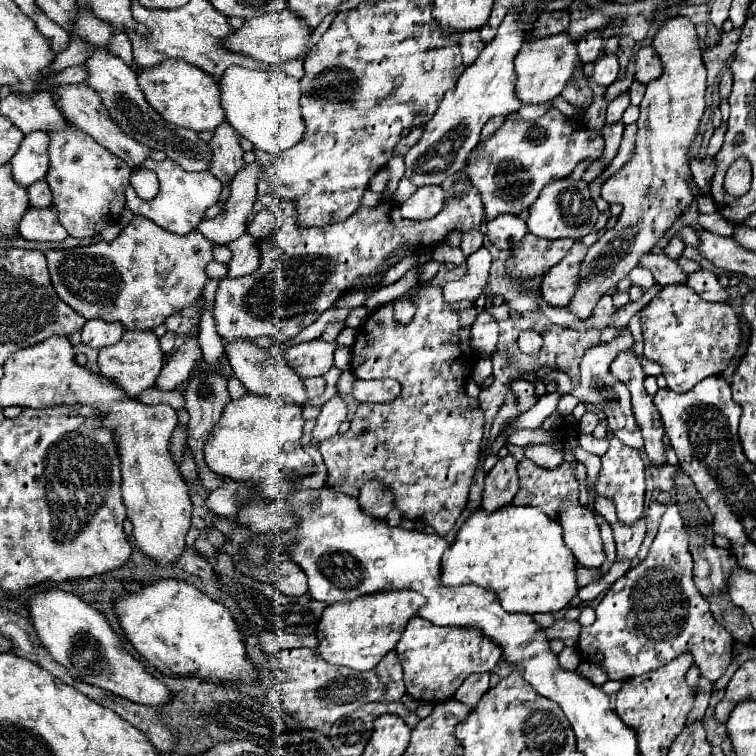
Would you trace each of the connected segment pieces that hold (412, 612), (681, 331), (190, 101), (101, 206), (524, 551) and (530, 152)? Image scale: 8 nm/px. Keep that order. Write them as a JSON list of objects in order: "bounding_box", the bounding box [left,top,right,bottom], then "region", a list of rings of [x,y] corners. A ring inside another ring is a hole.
[{"bounding_box":[317,590,425,672],"region":[[[389,590],[375,592],[369,596],[361,596],[349,602],[329,604],[321,614],[317,624],[317,654],[329,664],[347,666],[359,672],[371,670],[379,664],[379,660],[391,652],[407,626],[407,620],[417,616],[417,610],[425,604],[425,596],[413,590]]]},{"bounding_box":[641,284,741,392],"region":[[[683,284],[667,286],[641,310],[641,330],[645,358],[661,364],[667,386],[675,392],[687,392],[703,378],[721,374],[741,340],[739,318],[729,304],[709,304]]]},{"bounding_box":[137,60,225,132],"region":[[[165,60],[151,68],[139,68],[137,78],[151,108],[171,124],[189,128],[193,132],[201,132],[213,130],[225,120],[225,110],[219,100],[221,92],[217,82],[207,72],[185,60]]]},{"bounding_box":[45,126,131,238],"region":[[[75,126],[63,132],[49,132],[49,138],[51,138],[51,144],[49,144],[51,166],[45,180],[53,192],[53,206],[59,210],[59,220],[69,232],[69,236],[87,238],[87,236],[99,234],[107,224],[117,224],[119,212],[125,206],[125,188],[129,186],[131,168],[121,158],[117,158],[113,152],[97,144],[91,136],[77,130]]]},{"bounding_box":[441,506,577,612],"region":[[[481,506],[475,508],[463,526],[459,528],[455,542],[443,556],[441,562],[441,584],[447,588],[477,584],[485,590],[493,590],[497,600],[507,612],[557,612],[569,604],[577,594],[575,584],[575,556],[563,542],[563,530],[557,520],[545,516],[533,506],[503,506],[495,512],[485,512]]]},{"bounding_box":[463,108,603,220],"region":[[[549,108],[537,120],[519,120],[517,112],[513,112],[493,136],[473,148],[463,172],[481,192],[487,220],[493,220],[499,214],[523,212],[535,202],[547,182],[569,176],[581,160],[595,160],[601,152],[603,136],[583,128],[583,124],[571,126],[557,108]]]}]

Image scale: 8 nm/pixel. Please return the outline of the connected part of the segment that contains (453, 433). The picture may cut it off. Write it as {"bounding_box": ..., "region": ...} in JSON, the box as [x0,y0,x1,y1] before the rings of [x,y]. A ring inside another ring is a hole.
{"bounding_box":[321,286,483,536],"region":[[[417,286],[411,290],[411,302],[417,306],[413,320],[407,326],[395,326],[393,320],[393,302],[373,310],[361,328],[361,340],[353,344],[351,372],[361,380],[375,378],[393,378],[401,382],[401,394],[389,404],[359,404],[351,426],[345,434],[331,436],[321,444],[323,462],[327,466],[327,486],[329,488],[359,488],[365,480],[379,478],[383,480],[393,496],[395,506],[405,518],[423,520],[435,528],[439,536],[445,536],[461,510],[465,508],[469,486],[479,458],[481,438],[483,438],[483,410],[479,408],[477,398],[471,398],[465,392],[465,384],[473,374],[473,366],[479,360],[479,354],[471,348],[471,324],[477,318],[477,308],[473,302],[445,304],[441,296],[441,286]]]}

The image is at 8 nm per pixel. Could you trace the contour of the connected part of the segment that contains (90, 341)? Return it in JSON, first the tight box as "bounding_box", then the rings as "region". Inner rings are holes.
{"bounding_box":[81,320,125,348],"region":[[[89,320],[85,322],[81,330],[83,344],[91,348],[105,348],[111,344],[117,344],[121,340],[121,334],[125,328],[117,322],[103,322],[103,320]]]}

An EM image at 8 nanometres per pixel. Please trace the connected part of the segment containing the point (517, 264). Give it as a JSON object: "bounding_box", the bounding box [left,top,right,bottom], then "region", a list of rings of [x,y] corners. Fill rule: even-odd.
{"bounding_box":[507,234,573,278],"region":[[[527,234],[511,250],[511,258],[507,260],[507,272],[511,276],[523,276],[523,278],[545,274],[553,264],[561,262],[561,258],[567,254],[571,246],[573,246],[573,240],[569,238],[545,240],[545,238]]]}

